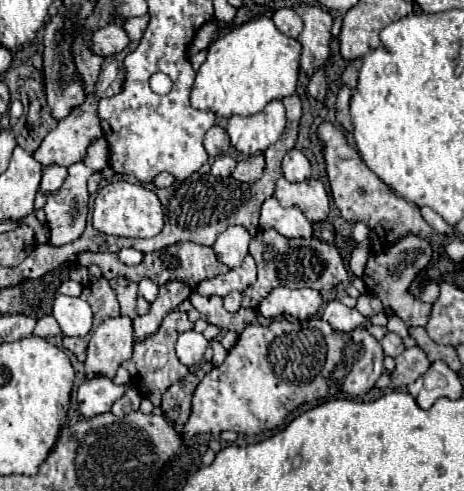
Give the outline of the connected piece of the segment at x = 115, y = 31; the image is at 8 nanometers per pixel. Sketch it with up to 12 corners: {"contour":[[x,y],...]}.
{"contour":[[118,24],[100,28],[92,48],[100,56],[114,56],[130,44]]}

